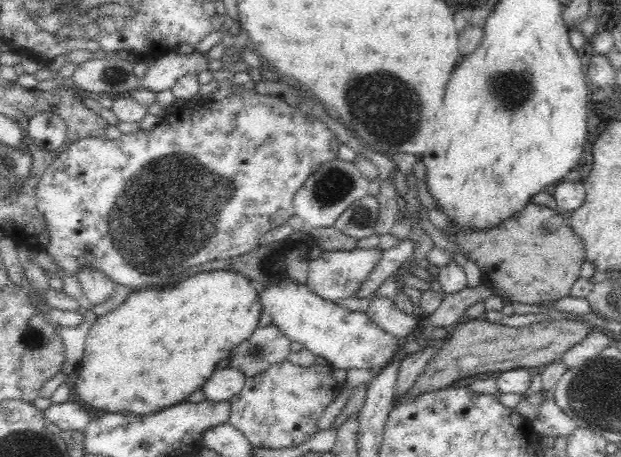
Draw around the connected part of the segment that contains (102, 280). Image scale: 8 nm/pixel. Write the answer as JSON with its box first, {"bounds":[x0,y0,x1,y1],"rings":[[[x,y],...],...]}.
{"bounds":[76,267,115,304],"rings":[[[83,267],[76,275],[82,286],[84,304],[103,304],[114,291],[115,281],[99,270]]]}

